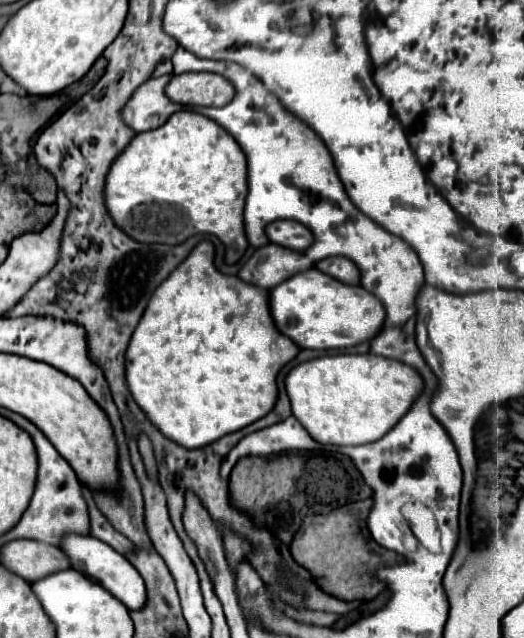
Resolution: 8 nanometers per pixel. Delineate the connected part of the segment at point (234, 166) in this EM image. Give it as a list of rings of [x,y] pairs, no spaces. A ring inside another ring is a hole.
[[[177,111],[159,129],[137,133],[121,151],[121,155],[117,155],[117,159],[111,163],[103,189],[105,207],[115,225],[139,243],[179,245],[199,233],[215,235],[225,245],[225,263],[231,265],[247,249],[247,237],[241,227],[247,195],[245,175],[245,155],[225,129],[217,127],[217,123],[199,113]]]

